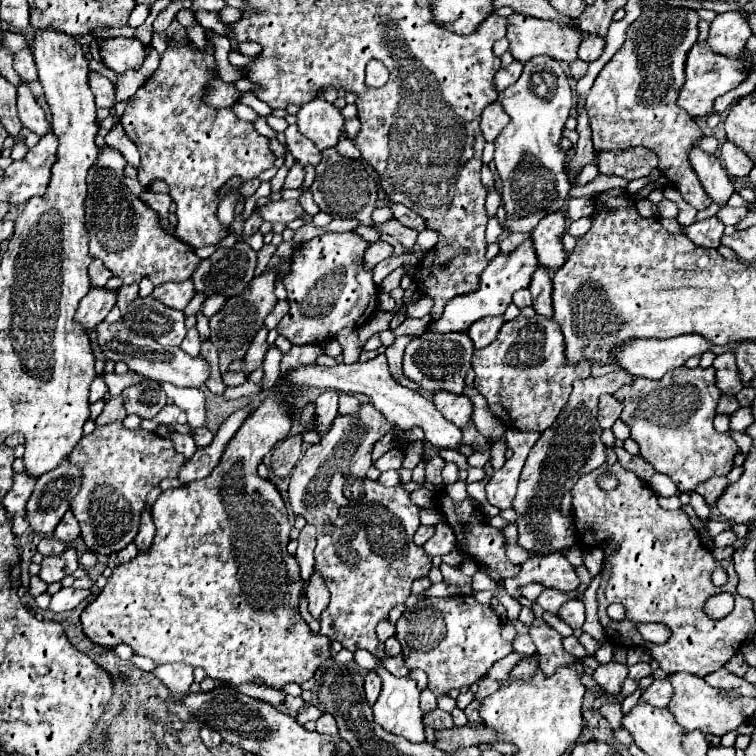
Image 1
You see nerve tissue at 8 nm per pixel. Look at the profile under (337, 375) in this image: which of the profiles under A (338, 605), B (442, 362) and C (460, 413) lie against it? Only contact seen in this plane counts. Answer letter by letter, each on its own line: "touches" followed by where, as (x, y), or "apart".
A: touches (381, 413)
B: touches (425, 393)
C: touches (443, 415)

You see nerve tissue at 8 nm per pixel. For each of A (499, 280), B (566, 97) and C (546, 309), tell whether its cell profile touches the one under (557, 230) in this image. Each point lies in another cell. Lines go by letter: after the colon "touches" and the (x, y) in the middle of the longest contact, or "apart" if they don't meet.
A: touches (535, 251)
B: touches (543, 217)
C: touches (546, 267)

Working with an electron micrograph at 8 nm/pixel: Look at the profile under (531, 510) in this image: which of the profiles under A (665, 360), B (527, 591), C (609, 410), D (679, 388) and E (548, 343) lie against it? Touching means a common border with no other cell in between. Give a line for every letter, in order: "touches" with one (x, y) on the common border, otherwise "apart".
A: touches (627, 371)
B: apart
C: touches (597, 409)
D: touches (623, 385)
E: touches (566, 402)

